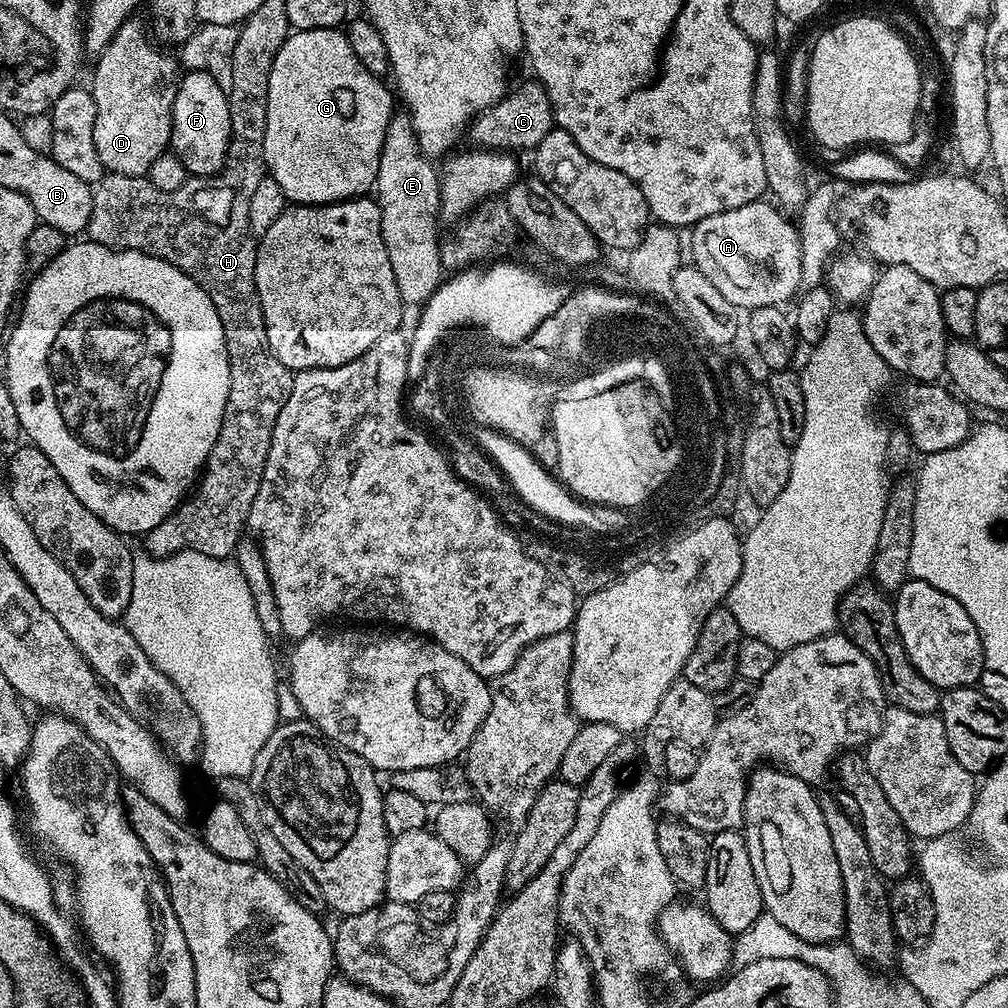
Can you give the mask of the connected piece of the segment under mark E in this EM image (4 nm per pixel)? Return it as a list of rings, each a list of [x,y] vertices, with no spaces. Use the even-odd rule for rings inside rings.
[[[406,112],[395,113],[387,126],[386,138],[383,140],[374,194],[380,210],[382,240],[390,257],[390,266],[393,267],[399,296],[404,304],[410,308],[424,305],[444,280],[444,271],[441,266],[440,236],[436,234],[436,222],[440,220],[440,179],[437,167],[433,167],[431,164],[433,164],[431,159],[418,146],[412,119]]]

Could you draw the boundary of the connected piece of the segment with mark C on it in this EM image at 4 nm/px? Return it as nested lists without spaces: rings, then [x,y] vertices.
[[[529,78],[471,121],[470,133],[472,132],[473,140],[471,143],[476,146],[491,146],[496,150],[516,150],[512,148],[535,150],[553,127],[552,107],[544,85],[535,78]]]

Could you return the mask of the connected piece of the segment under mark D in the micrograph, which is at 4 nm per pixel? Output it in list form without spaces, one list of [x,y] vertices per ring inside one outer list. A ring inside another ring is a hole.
[[[129,18],[116,31],[110,43],[95,57],[96,69],[92,72],[92,84],[90,83],[96,111],[94,114],[94,150],[98,150],[98,158],[108,172],[147,177],[154,158],[158,158],[158,154],[169,151],[172,142],[174,96],[182,75],[182,68],[177,57],[172,56],[159,52],[148,41],[143,26],[136,21],[136,18]]]

